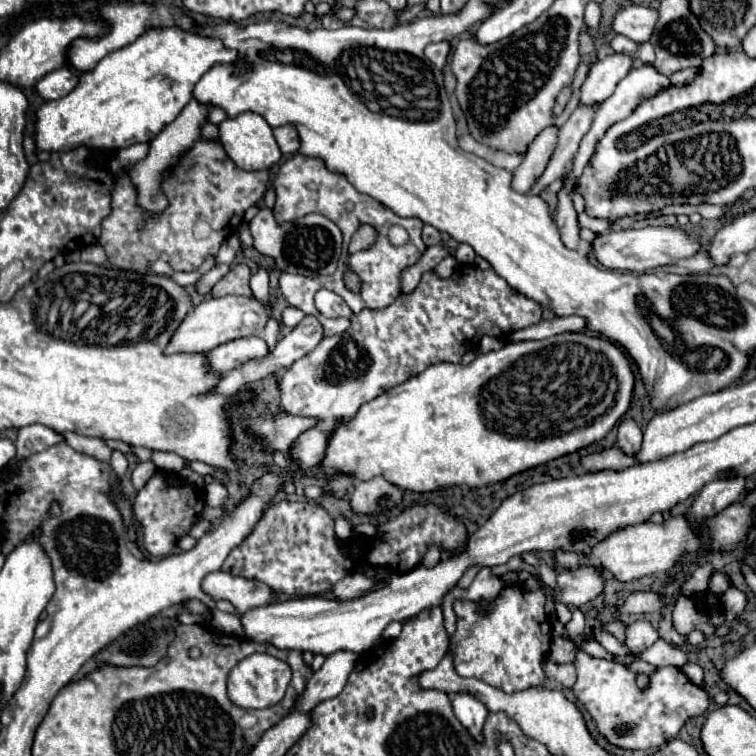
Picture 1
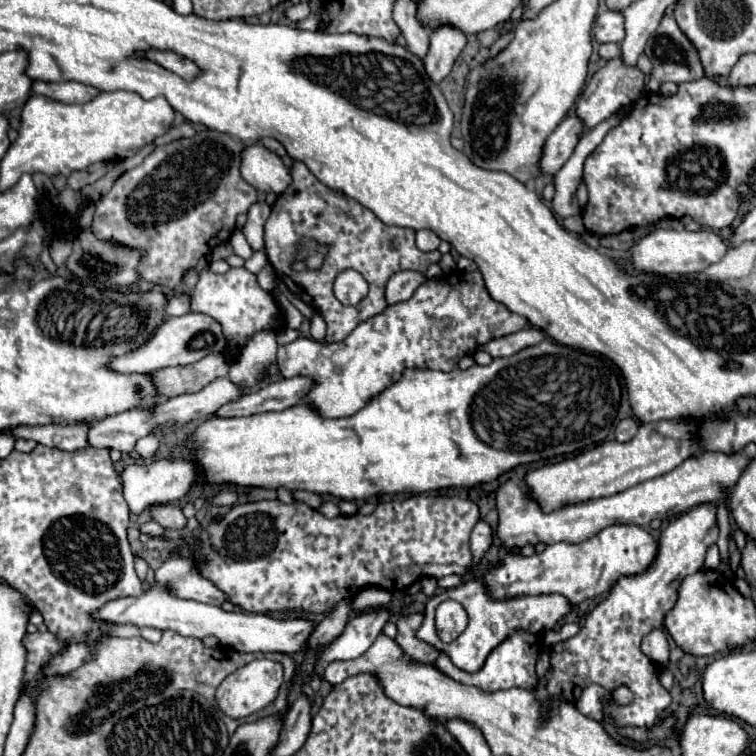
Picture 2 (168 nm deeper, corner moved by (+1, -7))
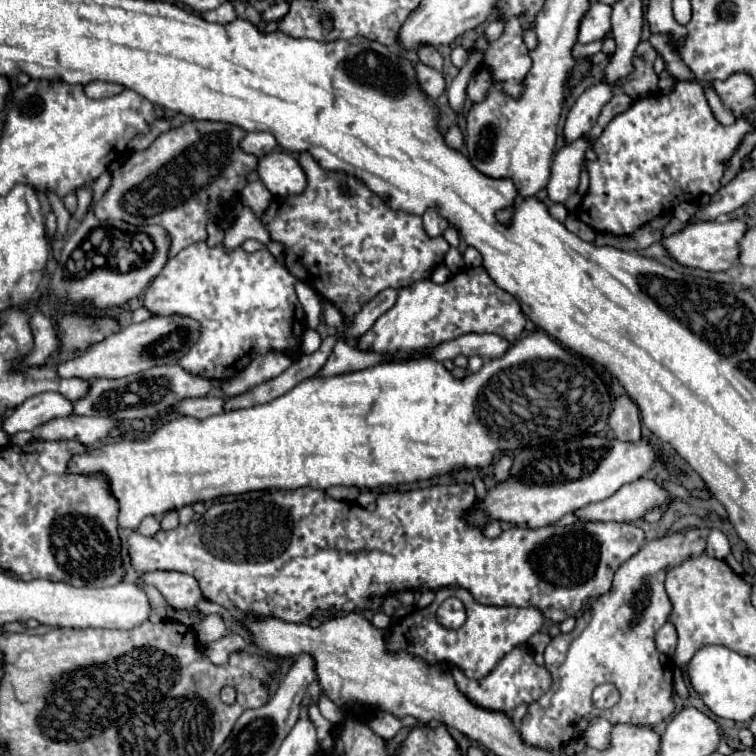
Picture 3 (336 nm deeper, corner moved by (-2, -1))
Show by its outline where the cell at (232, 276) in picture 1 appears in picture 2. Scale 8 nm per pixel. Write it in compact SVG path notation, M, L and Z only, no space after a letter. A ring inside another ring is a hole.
M231 267L225 275L213 275L209 269L205 269L201 273L199 283L193 289L187 289L181 285L175 287L177 293L187 291L191 295L191 307L195 313L205 313L211 315L213 319L217 319L225 331L227 337L227 351L231 357L237 357L243 349L243 345L247 343L247 339L259 331L259 329L277 329L283 325L281 319L281 309L275 301L275 297L271 293L265 293L259 283L257 277L253 273L249 273L245 267Z

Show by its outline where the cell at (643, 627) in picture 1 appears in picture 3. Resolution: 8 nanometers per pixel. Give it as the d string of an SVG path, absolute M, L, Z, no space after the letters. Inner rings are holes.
M666 621L666 623L662 625L662 629L656 633L656 647L658 647L664 655L672 657L672 655L674 655L674 649L676 649L676 639L678 639L678 635L676 635L674 625L672 625L670 621Z

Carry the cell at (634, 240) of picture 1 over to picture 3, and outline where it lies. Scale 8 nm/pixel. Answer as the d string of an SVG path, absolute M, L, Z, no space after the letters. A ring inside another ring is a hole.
M728 215L719 217L719 221L698 221L684 227L682 231L664 237L662 243L680 265L686 267L698 267L704 271L728 271L732 267L740 265L740 241L746 235L746 223L738 219L730 219Z

